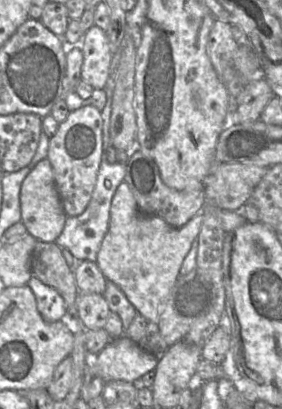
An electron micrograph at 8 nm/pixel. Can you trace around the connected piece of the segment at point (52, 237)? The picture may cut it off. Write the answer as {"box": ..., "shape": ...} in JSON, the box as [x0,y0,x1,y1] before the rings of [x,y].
{"box":[20,158,67,242],"shape":[[[45,158],[29,172],[20,190],[21,221],[27,233],[41,242],[56,242],[64,229],[67,215],[64,212],[50,161]]]}

